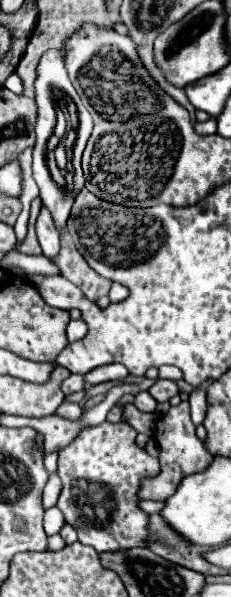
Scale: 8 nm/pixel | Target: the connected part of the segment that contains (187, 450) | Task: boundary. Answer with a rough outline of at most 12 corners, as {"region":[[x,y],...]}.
{"region":[[190,404],[156,422],[160,472],[140,480],[142,500],[166,500],[188,474],[206,470]]}

